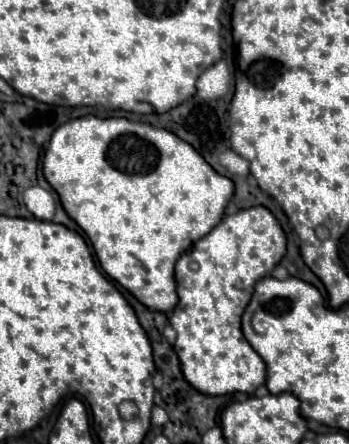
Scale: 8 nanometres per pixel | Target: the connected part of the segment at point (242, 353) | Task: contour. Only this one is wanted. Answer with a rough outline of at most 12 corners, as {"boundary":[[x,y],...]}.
{"boundary":[[270,209],[226,215],[176,261],[170,325],[204,395],[254,393],[240,317],[286,253]]}

